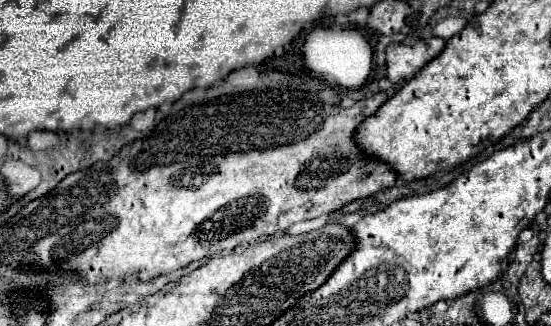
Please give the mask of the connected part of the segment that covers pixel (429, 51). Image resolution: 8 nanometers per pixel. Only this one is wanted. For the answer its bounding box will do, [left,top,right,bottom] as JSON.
[387,37,445,83]

